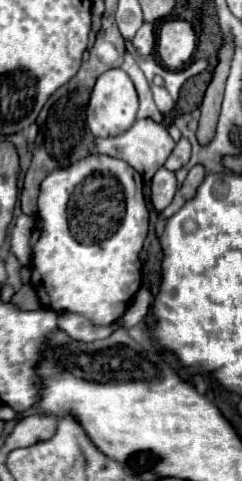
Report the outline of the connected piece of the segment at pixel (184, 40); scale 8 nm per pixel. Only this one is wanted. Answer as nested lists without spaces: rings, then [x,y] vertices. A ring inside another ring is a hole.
[[[184,19],[164,21],[158,31],[158,55],[168,69],[182,67],[182,55],[196,51],[196,33],[192,23]]]

